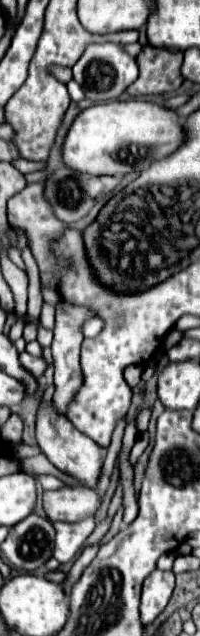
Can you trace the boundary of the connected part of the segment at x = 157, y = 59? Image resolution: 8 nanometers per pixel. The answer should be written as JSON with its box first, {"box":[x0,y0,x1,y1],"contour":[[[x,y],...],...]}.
{"box":[126,45,184,97],"contour":[[[144,45],[136,61],[138,61],[140,77],[126,89],[130,97],[172,93],[184,81],[180,75],[182,53],[178,51],[154,49],[152,45]]]}

